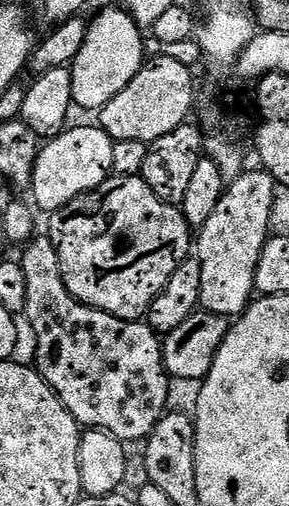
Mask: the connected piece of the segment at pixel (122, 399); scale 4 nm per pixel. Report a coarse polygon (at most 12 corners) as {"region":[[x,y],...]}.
{"region":[[59,252],[19,258],[35,369],[82,427],[144,443],[170,409],[162,339],[83,304]]}

